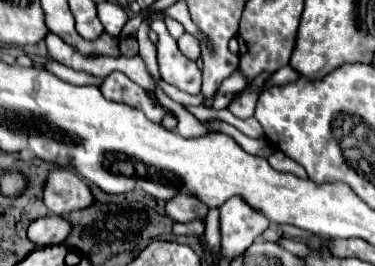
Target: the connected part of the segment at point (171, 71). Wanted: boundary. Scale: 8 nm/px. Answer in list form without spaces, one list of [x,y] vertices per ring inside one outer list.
[[[154,19],[150,29],[158,33],[156,47],[158,47],[158,65],[162,79],[184,93],[198,95],[202,87],[202,71],[198,69],[198,65],[178,49],[176,39],[168,33],[162,19]]]

